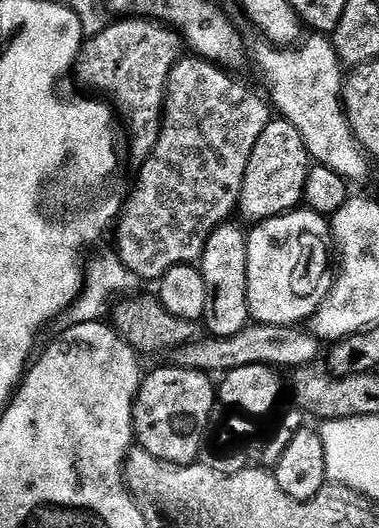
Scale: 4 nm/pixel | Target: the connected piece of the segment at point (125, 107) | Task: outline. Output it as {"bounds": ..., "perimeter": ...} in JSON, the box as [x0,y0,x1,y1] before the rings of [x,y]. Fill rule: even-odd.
{"bounds":[75,17,183,161],"perimeter":[[[125,17],[113,22],[117,23],[103,28],[98,35],[90,34],[81,44],[75,76],[89,90],[86,92],[96,93],[112,104],[123,120],[124,130],[125,127],[129,130],[134,157],[144,161],[159,141],[161,117],[165,114],[165,90],[171,69],[182,58],[183,44],[173,28],[147,17]]]}

